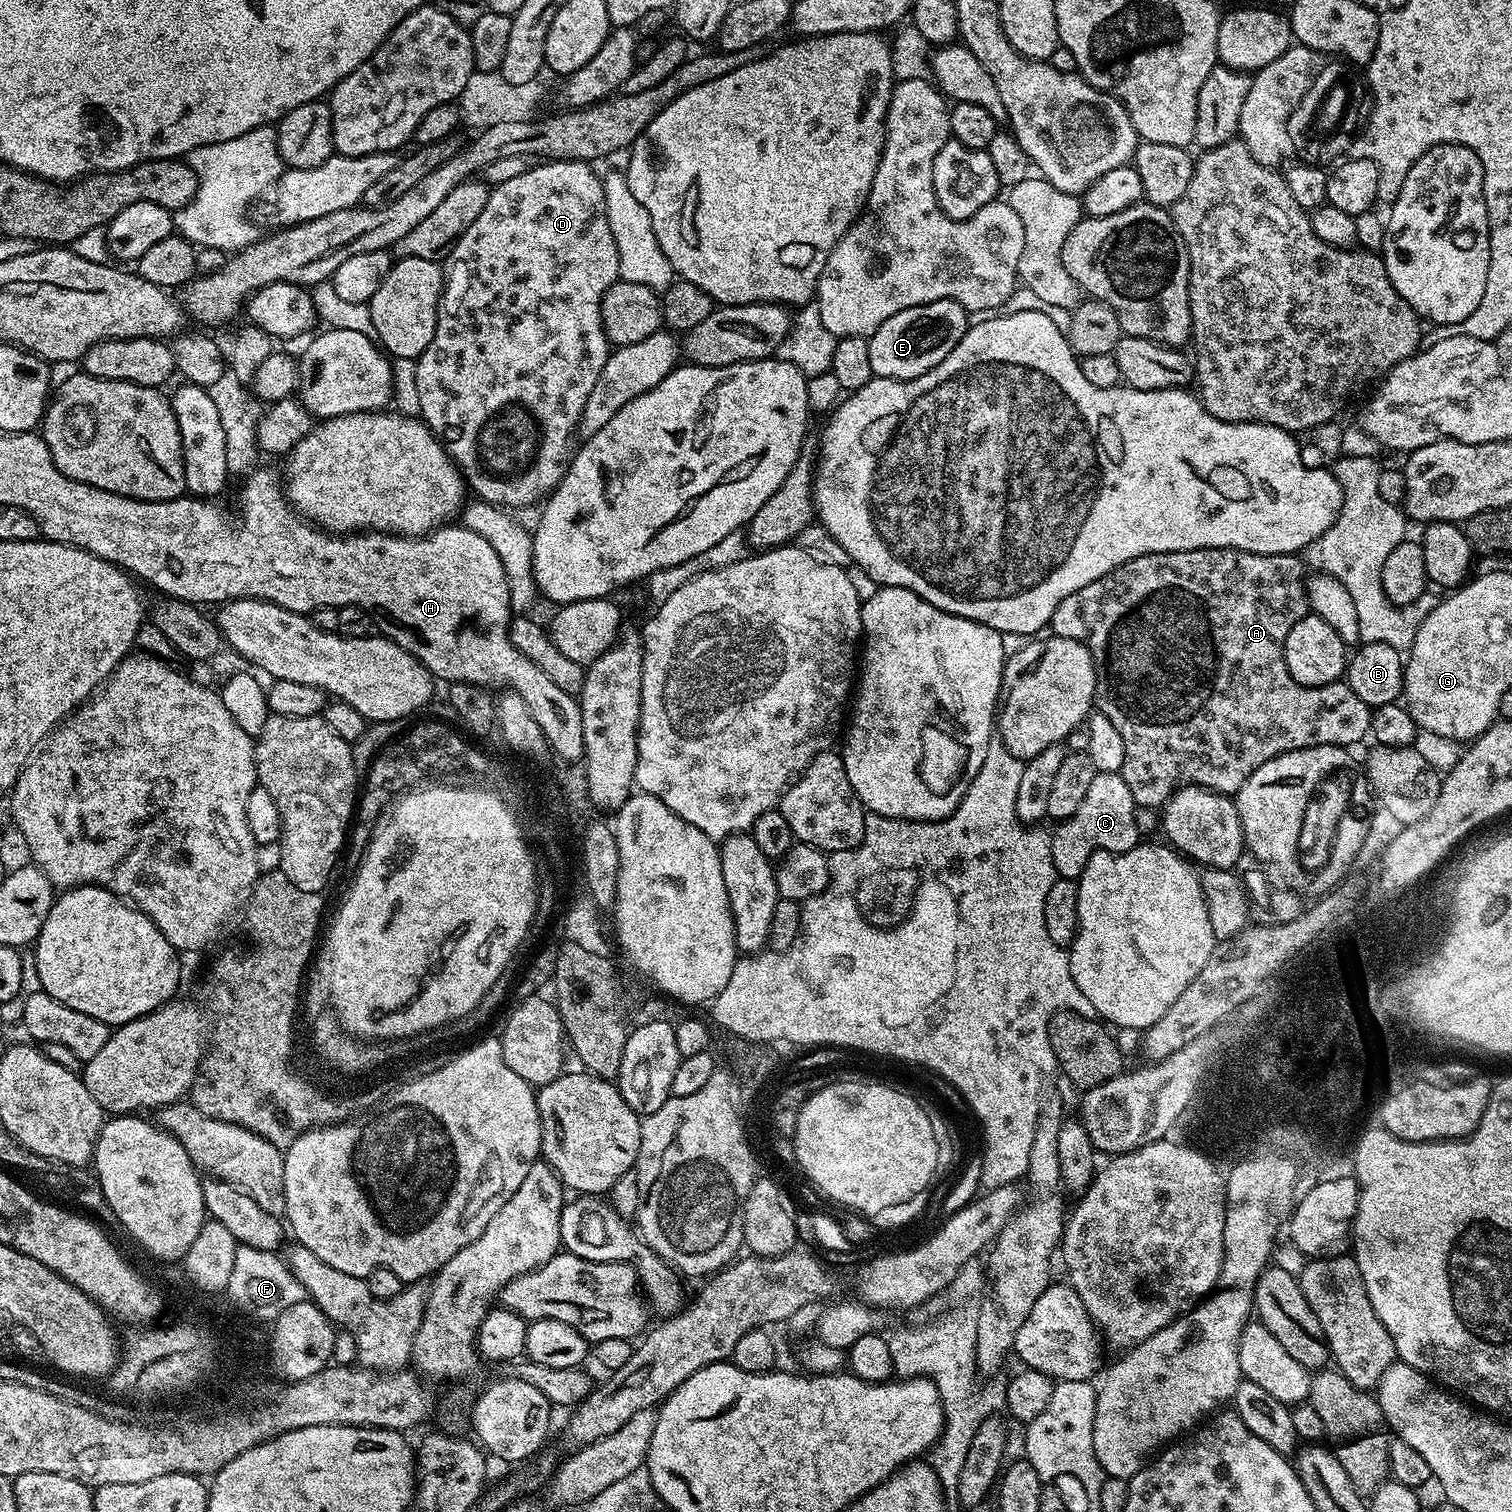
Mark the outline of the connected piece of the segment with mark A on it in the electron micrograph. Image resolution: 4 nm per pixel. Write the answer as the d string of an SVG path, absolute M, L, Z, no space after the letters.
M1199 548L1198 550L1186 550L1185 552L1155 552L1154 554L1139 556L1122 566L1118 566L1114 570L1110 570L1102 578L1090 582L1090 586L1082 586L1082 590L1074 590L1074 594L1070 594L1070 598L1062 598L1062 602L1058 602L1058 610L1054 610L1054 614L1052 615L1051 631L1062 638L1070 638L1071 640L1082 642L1090 650L1092 661L1096 663L1096 699L1094 704L1102 715L1110 718L1110 722L1114 722L1114 727L1117 728L1118 734L1122 734L1122 746L1126 746L1126 758L1122 762L1119 774L1126 782L1126 786L1130 786L1130 794L1134 798L1137 809L1159 809L1178 789L1184 788L1187 784L1196 784L1199 788L1209 788L1212 792L1235 794L1242 786L1242 782L1246 782L1246 778L1250 778L1250 774L1254 774L1254 770L1258 770L1258 766L1262 766L1282 754L1293 752L1299 748L1312 748L1316 744L1327 744L1330 740L1349 740L1352 745L1352 736L1358 736L1364 740L1365 738L1362 737L1360 732L1366 736L1369 735L1369 732L1364 728L1316 728L1316 716L1308 716L1308 696L1296 696L1296 688L1300 684L1294 682L1294 678L1288 680L1288 676L1284 676L1284 667L1286 664L1280 664L1280 640L1286 642L1286 634L1290 634L1292 627L1301 618L1309 615L1310 612L1308 607L1306 571L1304 572L1304 564L1299 560L1300 558L1296 554L1289 554L1287 556L1263 556L1262 554L1254 554L1253 552L1243 552L1237 548Z

